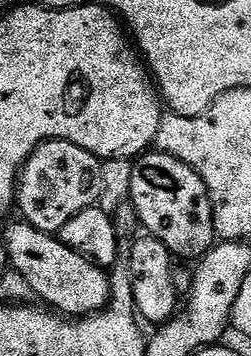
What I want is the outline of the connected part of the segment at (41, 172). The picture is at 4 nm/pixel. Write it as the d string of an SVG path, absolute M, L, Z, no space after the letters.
M44 140L43 145L27 159L17 181L17 208L23 211L22 219L32 224L37 230L57 234L73 214L81 210L96 207L101 186L101 161L89 150L73 146L73 142L64 140Z

